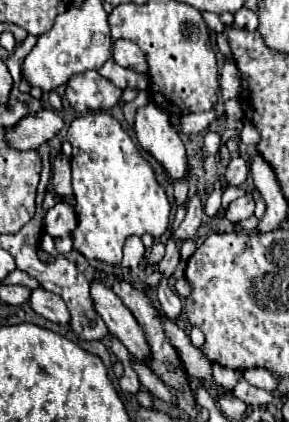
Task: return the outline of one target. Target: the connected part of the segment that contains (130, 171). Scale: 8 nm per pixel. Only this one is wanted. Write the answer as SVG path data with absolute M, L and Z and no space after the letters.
M106 111L86 113L76 117L68 129L68 141L74 147L72 153L72 187L76 197L76 213L78 227L74 233L74 249L82 253L86 259L98 259L110 265L118 265L122 259L124 241L130 235L142 237L150 233L154 239L170 227L170 201L164 187L158 183L152 165L140 155L136 143L128 135L128 131Z

